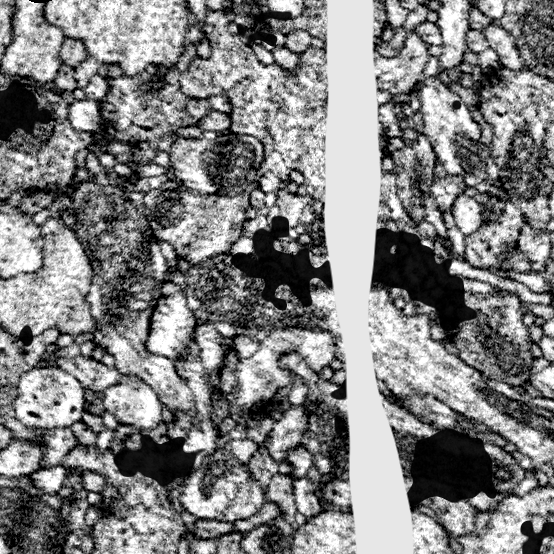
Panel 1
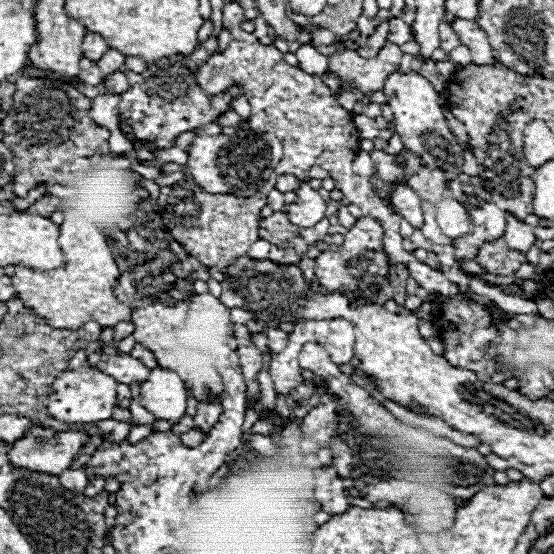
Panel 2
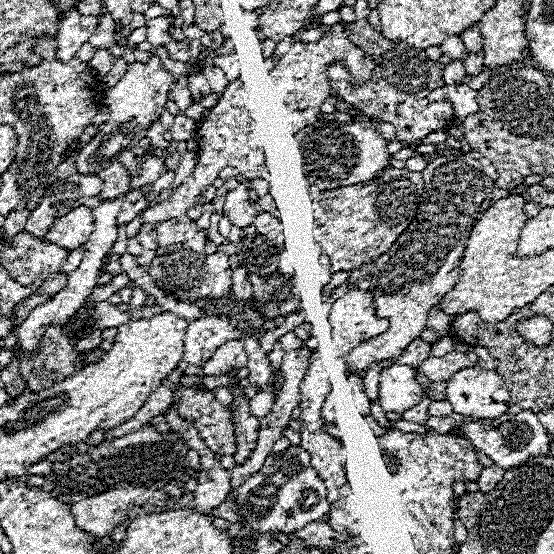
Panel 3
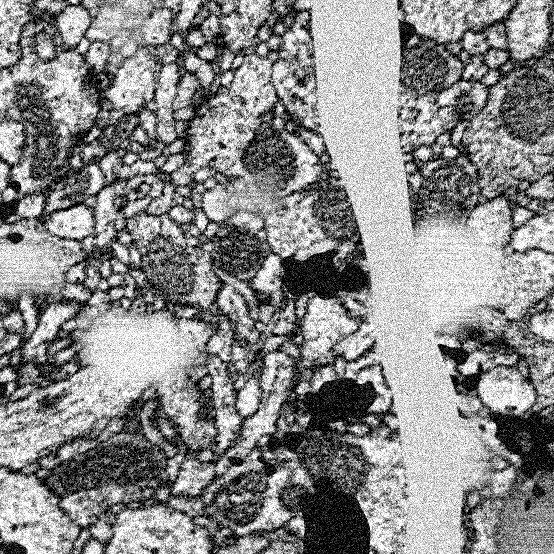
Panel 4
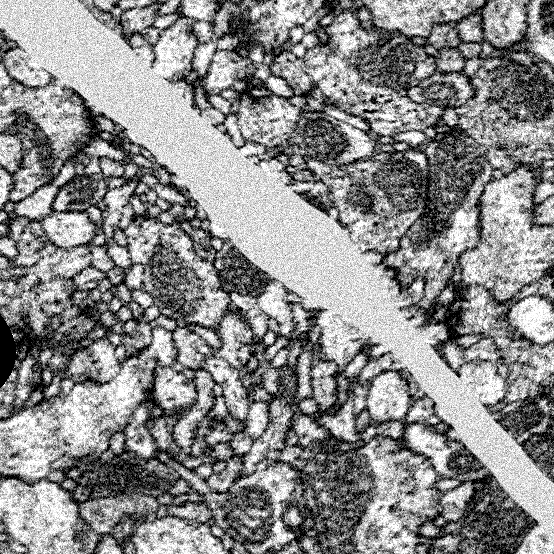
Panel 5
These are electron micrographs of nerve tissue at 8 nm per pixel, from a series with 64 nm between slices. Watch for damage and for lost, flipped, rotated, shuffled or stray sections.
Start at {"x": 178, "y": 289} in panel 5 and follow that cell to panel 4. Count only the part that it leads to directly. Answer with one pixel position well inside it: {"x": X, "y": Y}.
{"x": 182, "y": 275}

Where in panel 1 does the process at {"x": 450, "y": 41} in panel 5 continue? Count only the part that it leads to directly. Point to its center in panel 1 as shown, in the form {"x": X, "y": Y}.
{"x": 88, "y": 69}

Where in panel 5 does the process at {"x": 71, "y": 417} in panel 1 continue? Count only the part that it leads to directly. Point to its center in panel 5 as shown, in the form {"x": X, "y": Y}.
{"x": 479, "y": 382}

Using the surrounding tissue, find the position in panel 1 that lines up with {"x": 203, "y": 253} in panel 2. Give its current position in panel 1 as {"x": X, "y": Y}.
{"x": 182, "y": 254}

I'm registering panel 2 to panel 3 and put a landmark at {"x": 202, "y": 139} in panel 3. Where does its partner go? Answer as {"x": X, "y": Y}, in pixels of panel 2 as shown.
{"x": 348, "y": 138}

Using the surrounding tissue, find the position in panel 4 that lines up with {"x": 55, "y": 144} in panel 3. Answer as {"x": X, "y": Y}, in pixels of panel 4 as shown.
{"x": 60, "y": 140}

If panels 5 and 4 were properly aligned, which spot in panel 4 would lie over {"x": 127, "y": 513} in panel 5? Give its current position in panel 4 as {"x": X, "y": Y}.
{"x": 108, "y": 502}

